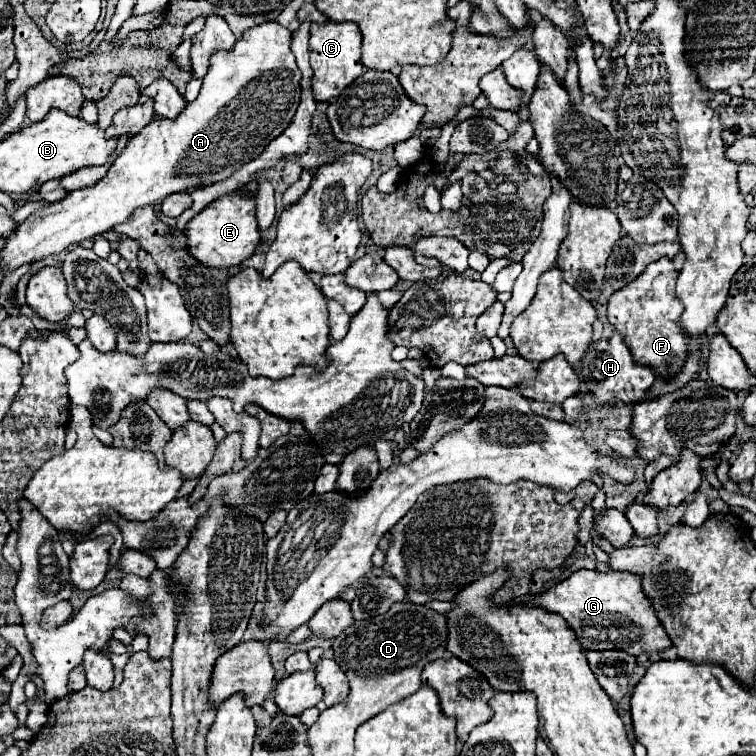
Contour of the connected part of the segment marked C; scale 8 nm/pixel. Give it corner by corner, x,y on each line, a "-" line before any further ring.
312,23
310,25
310,65
314,69
312,91
316,101
336,99
356,77
362,75
360,63
360,29
356,23

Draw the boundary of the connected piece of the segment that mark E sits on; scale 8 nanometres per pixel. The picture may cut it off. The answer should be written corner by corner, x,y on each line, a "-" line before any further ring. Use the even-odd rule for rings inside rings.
246,187
210,203
186,225
186,245
192,251
192,257
202,265
216,269
228,269
248,259
260,241
260,229
254,209
254,197

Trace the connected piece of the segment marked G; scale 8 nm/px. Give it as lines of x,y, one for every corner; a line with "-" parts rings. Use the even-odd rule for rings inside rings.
580,569
566,581
546,589
536,597
542,609
558,609
558,615
568,621
584,649
618,649
636,657
644,651
664,651
672,645
666,629
656,617
650,599
642,591
640,577
636,577
634,573
600,573

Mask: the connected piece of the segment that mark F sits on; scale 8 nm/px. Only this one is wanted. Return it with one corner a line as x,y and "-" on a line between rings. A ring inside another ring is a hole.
664,257
650,263
638,279
616,291
608,301
608,321
616,331
622,333
626,345
632,349
634,361
650,367
662,379
674,373
674,365
682,369
688,353
688,337
680,325
682,303
674,293
676,277
678,273
674,271
672,261

